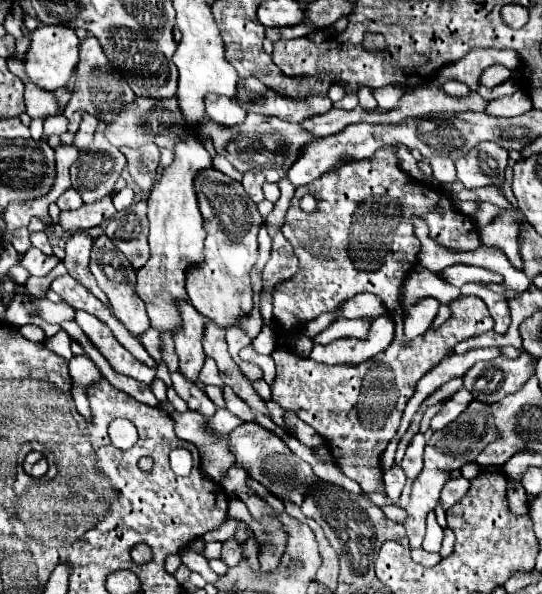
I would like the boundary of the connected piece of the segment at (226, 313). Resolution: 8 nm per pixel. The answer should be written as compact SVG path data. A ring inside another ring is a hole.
M213 167L195 175L195 193L199 211L203 215L203 227L207 231L207 261L203 267L191 269L195 271L195 295L191 295L189 301L207 319L223 327L231 327L253 307L249 273L259 257L257 231L261 225L261 215L257 205L245 193L243 185Z

